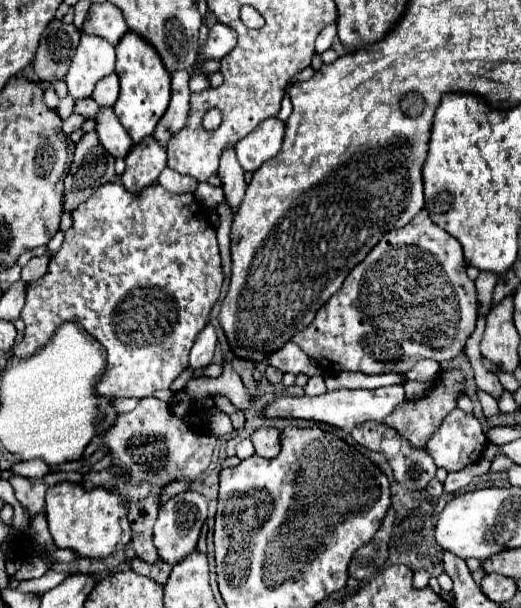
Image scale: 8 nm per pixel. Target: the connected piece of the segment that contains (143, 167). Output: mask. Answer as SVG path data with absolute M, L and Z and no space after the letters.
M154 136L144 138L134 144L126 156L126 170L120 176L124 188L130 192L140 192L158 180L160 172L166 168L166 146Z

